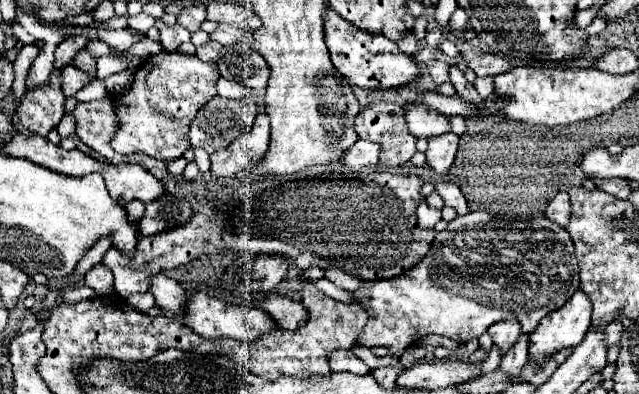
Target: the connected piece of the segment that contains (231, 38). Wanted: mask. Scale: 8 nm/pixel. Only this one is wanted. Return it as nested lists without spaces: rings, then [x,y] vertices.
[[[220,24],[212,34],[210,34],[212,40],[228,46],[228,44],[238,44],[238,42],[246,42],[248,46],[254,44],[254,36],[252,32],[242,32],[242,28],[238,26],[230,26],[230,24]]]

